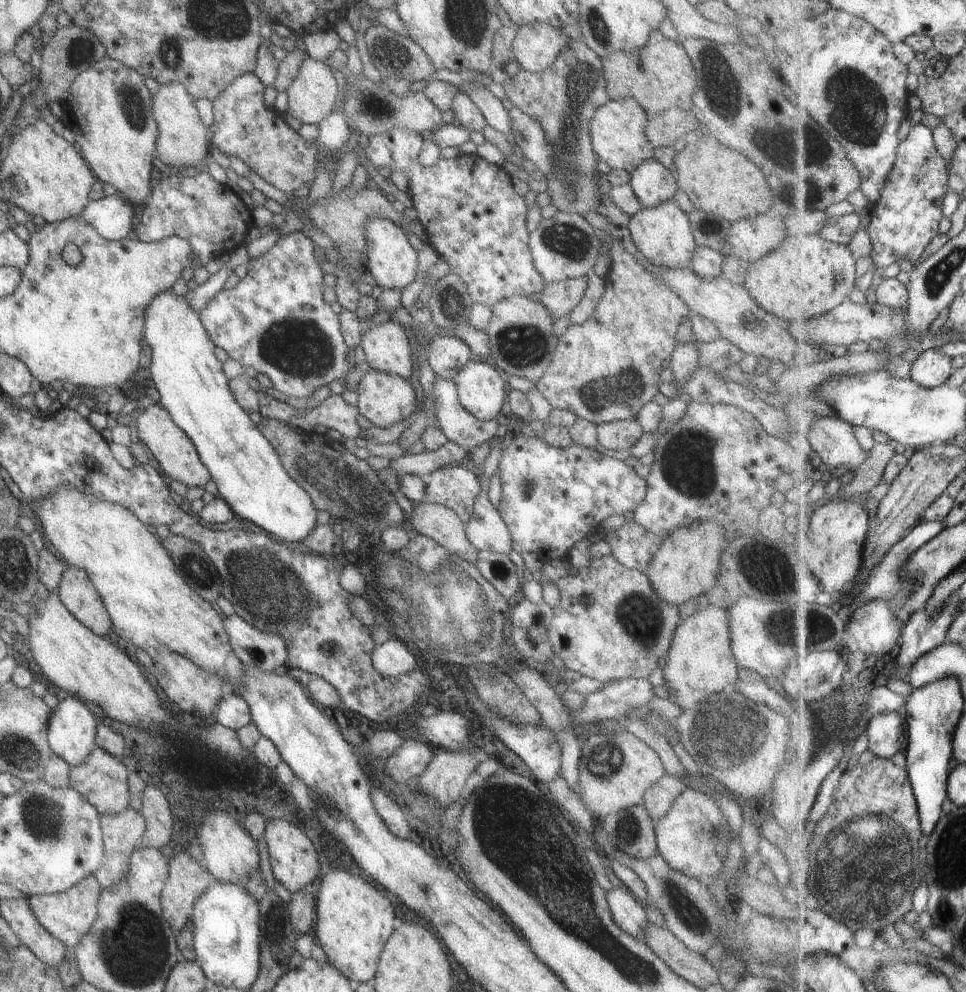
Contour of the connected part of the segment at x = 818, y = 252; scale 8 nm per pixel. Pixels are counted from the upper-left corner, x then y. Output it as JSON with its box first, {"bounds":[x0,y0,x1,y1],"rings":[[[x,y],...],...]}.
{"bounds":[743,233,858,321],"rings":[[[817,233],[786,235],[766,255],[748,262],[743,286],[770,315],[786,321],[806,321],[827,314],[848,300],[858,280],[857,259],[846,244],[825,240]]]}

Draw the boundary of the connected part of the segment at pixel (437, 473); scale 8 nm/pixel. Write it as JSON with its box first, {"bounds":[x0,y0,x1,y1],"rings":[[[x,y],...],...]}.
{"bounds":[423,465,479,524],"rings":[[[447,465],[431,471],[424,480],[423,500],[452,510],[463,524],[469,520],[479,490],[478,478],[473,472],[463,465]]]}

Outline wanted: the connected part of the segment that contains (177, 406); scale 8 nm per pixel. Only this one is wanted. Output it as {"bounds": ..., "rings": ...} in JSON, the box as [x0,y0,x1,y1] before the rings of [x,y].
{"bounds":[142,289,315,548],"rings":[[[165,289],[145,305],[143,311],[142,340],[151,349],[148,362],[149,374],[159,393],[159,402],[198,451],[199,460],[205,465],[210,479],[215,483],[218,496],[223,499],[249,528],[265,532],[276,541],[300,548],[300,540],[315,526],[315,510],[309,495],[289,478],[269,441],[251,423],[246,412],[235,402],[228,387],[229,379],[221,371],[215,355],[215,345],[200,323],[198,312],[192,309],[181,295]]]}

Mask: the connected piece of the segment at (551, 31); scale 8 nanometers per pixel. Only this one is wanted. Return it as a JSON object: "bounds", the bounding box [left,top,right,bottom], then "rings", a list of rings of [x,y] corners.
{"bounds":[511,22,571,73],"rings":[[[534,22],[518,27],[511,41],[511,50],[521,70],[536,73],[551,64],[551,61],[557,56],[560,48],[564,47],[569,39],[571,38],[569,38],[568,32],[561,33],[549,25]]]}

